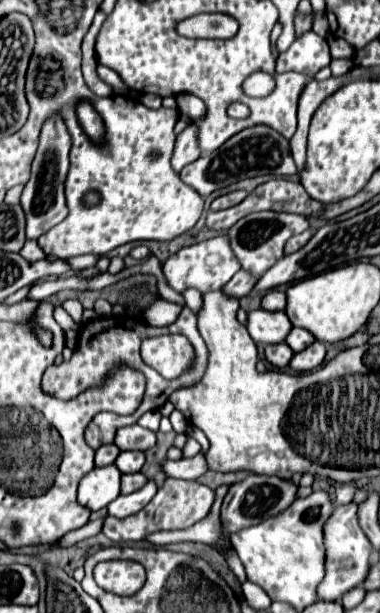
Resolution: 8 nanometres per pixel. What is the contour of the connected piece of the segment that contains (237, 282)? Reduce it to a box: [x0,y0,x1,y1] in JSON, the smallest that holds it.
[222,270,256,300]

